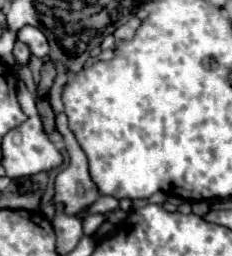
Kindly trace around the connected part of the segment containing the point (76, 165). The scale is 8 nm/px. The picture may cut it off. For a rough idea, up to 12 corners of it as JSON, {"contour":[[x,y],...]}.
{"contour":[[59,113],[55,123],[71,163],[55,179],[53,203],[81,213],[101,193],[87,157]]}

